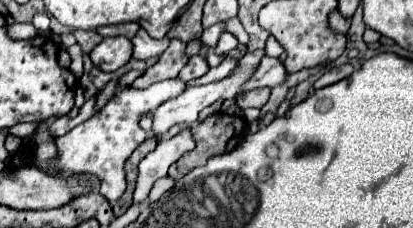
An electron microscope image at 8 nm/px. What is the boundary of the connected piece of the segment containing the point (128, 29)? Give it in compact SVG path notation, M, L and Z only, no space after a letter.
M130 22L130 24L116 24L116 26L102 26L96 32L100 36L126 36L128 40L132 40L136 36L136 32L140 30L140 24Z

